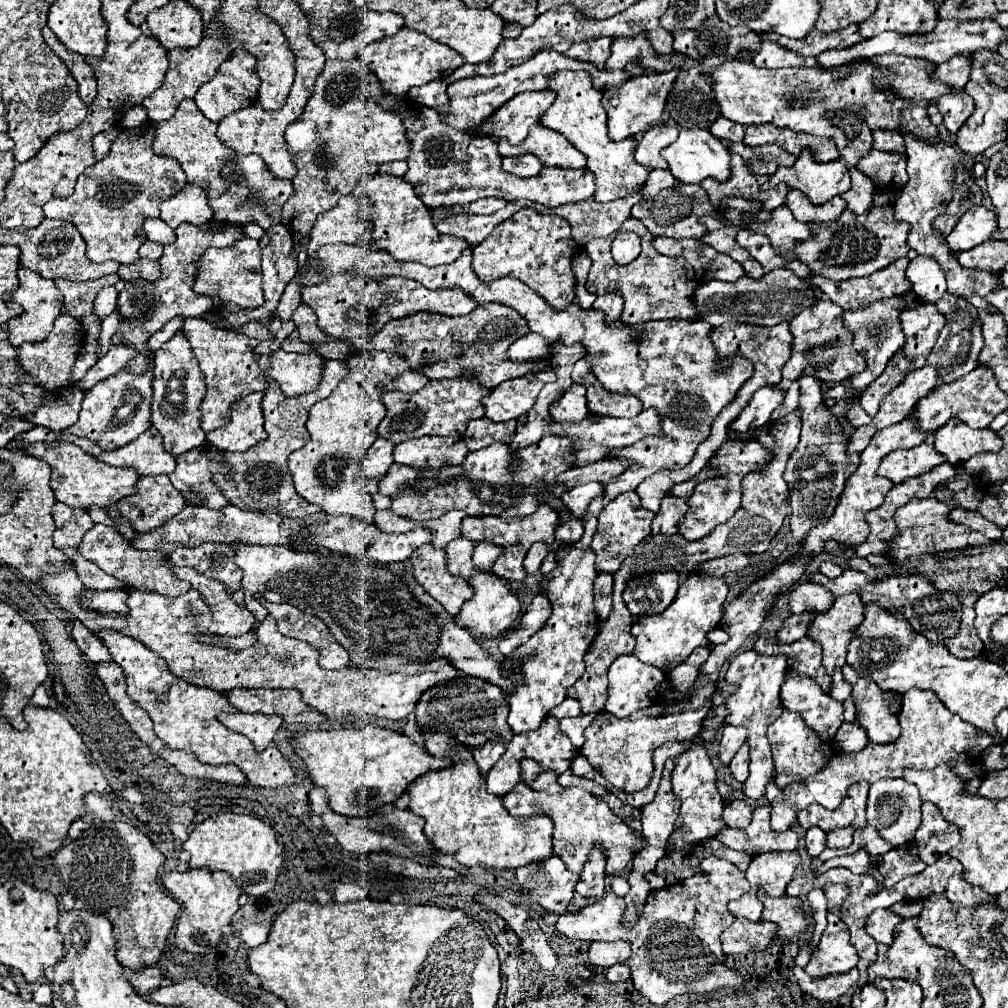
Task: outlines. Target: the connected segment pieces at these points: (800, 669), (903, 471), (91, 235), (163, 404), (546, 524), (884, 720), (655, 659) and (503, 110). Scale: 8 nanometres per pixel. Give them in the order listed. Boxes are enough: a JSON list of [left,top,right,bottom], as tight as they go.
[[757,636,829,692],[879,444,945,482],[43,120,187,262],[151,332,205,456],[461,506,559,578],[841,664,903,742],[633,572,727,670],[479,90,555,144]]

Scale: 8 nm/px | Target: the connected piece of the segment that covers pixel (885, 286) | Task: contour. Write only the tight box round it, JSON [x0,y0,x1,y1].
[813,258,913,310]

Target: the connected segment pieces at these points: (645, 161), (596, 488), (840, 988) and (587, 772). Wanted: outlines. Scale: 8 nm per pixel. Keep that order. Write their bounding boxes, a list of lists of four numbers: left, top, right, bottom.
[[635,124,677,170],[561,482,603,518],[797,968,859,1002],[571,754,603,782]]

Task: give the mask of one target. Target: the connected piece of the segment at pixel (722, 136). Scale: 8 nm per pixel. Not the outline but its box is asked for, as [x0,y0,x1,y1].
[709,118,745,142]

